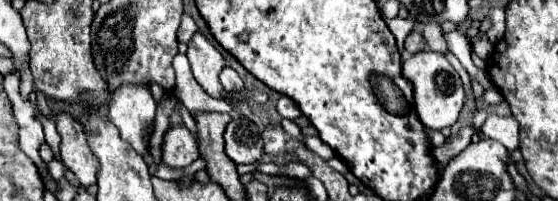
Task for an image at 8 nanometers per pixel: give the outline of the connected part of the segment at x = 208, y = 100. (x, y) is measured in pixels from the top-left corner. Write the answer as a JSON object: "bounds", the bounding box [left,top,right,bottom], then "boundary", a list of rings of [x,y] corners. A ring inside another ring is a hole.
{"bounds":[173,54,240,118],"boundary":[[[177,54],[175,60],[173,60],[173,68],[175,68],[175,74],[177,74],[177,84],[173,88],[173,94],[177,96],[179,102],[183,102],[187,106],[187,110],[191,114],[197,114],[201,110],[215,110],[215,112],[228,113],[233,118],[240,117],[240,114],[236,111],[234,106],[227,104],[225,100],[217,100],[217,98],[211,98],[199,84],[197,80],[193,78],[191,74],[191,66],[189,66],[189,60],[185,54]]]}

